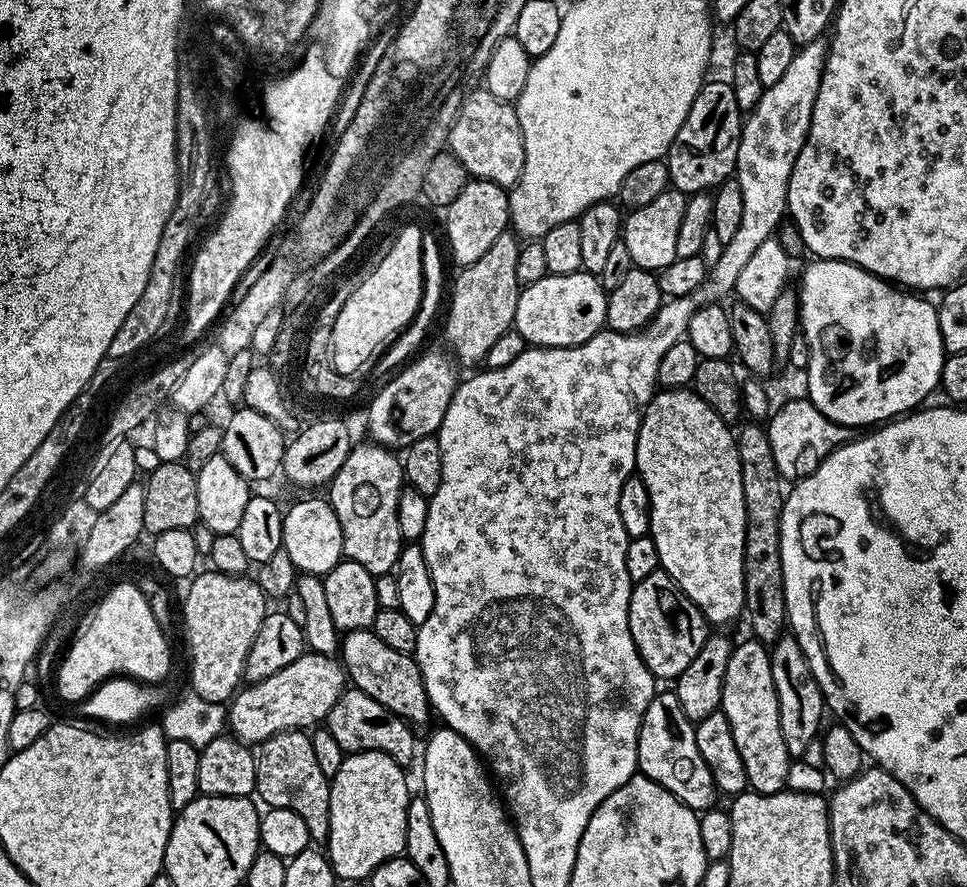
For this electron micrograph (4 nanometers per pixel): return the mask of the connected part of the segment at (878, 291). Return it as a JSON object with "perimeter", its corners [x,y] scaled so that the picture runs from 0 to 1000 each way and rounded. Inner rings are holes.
{"perimeter":[[[844,291],[839,295],[841,298],[832,300],[825,324],[827,374],[837,388],[835,449],[854,471],[886,485],[909,480],[928,467],[950,461],[959,452],[956,450],[971,439],[978,400],[969,344],[954,338],[951,335],[954,333],[932,327],[926,319],[911,316],[904,308],[874,293]]]}

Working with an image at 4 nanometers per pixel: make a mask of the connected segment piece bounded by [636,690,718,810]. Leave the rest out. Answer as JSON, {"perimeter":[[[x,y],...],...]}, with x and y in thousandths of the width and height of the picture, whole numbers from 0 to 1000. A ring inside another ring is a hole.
{"perimeter":[[[679,779],[672,796],[668,796],[660,828],[658,859],[665,874],[693,891],[693,895],[701,899],[709,910],[731,913],[741,905],[743,894],[736,882],[736,869],[730,859],[726,859],[726,850],[722,850],[720,817],[717,812],[709,809],[705,791],[701,791],[698,779]]]}

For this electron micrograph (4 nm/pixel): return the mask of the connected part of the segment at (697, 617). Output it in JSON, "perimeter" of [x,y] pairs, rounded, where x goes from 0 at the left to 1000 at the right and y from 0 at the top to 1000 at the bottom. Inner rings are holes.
{"perimeter":[[[686,643],[655,657],[649,700],[656,728],[664,746],[668,746],[672,760],[683,769],[698,768],[705,755],[709,755],[709,751],[718,746],[722,733],[726,733],[726,724],[730,724],[734,716],[734,705],[722,683],[718,683],[718,679],[709,674],[697,652],[690,649]]]}

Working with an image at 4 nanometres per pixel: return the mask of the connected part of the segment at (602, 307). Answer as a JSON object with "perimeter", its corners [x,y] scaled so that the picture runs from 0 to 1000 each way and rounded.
{"perimeter":[[[598,306],[594,309],[562,311],[556,318],[539,324],[532,371],[547,389],[560,392],[588,392],[606,386],[627,365],[627,328],[613,308]]]}

